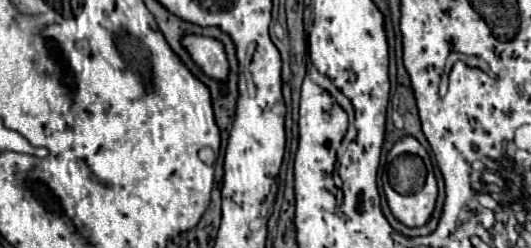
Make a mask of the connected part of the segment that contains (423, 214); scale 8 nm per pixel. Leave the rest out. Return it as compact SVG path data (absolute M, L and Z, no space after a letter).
M431 166L427 168L427 180L425 186L421 188L421 192L415 194L399 194L395 192L387 180L383 180L383 190L387 196L387 204L391 208L391 214L405 226L423 226L429 218L431 212L435 208L435 200L437 200L437 182L433 176Z

